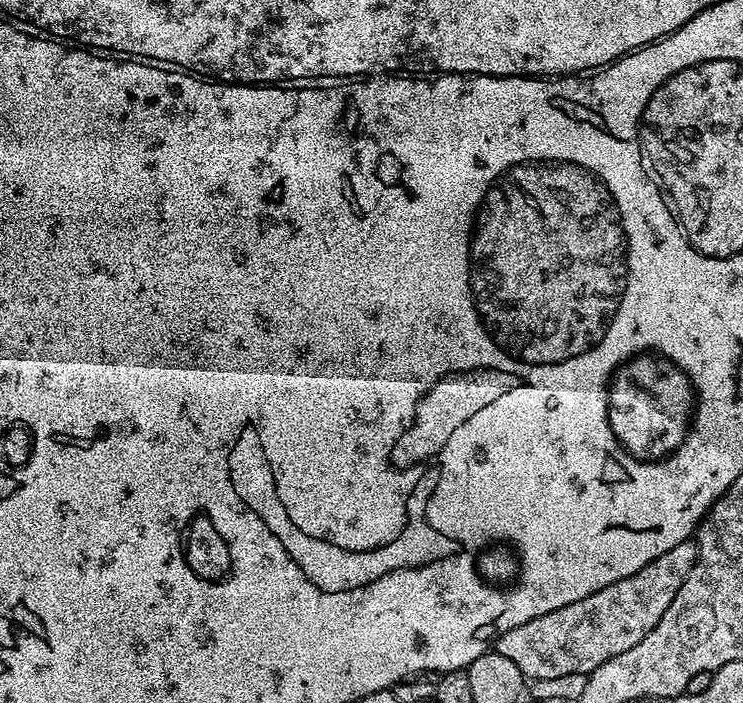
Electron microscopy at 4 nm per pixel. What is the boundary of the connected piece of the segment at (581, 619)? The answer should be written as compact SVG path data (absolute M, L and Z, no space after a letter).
M695 539L686 542L678 542L674 550L662 554L662 558L654 558L638 574L630 574L630 578L622 578L606 590L598 590L598 594L590 594L590 598L582 598L582 602L574 602L570 606L562 606L562 610L554 610L550 614L542 614L542 618L534 618L530 622L522 622L522 626L514 626L514 630L506 630L494 642L494 651L510 658L518 670L529 681L545 680L546 678L559 678L565 674L582 674L588 676L602 662L610 662L610 658L618 658L618 654L626 654L630 646L638 646L658 622L662 622L662 614L674 602L674 594L682 590L682 582L690 574L690 570L696 564Z

